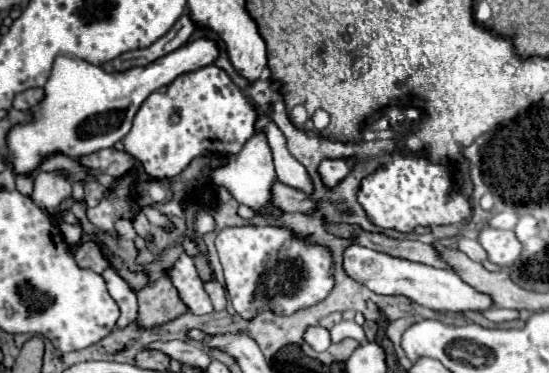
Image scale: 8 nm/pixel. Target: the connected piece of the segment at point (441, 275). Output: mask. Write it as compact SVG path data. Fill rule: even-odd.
M349 244L343 252L343 270L349 278L365 284L369 290L381 296L405 296L411 302L445 312L465 312L465 310L489 310L491 298L487 294L475 292L459 276L449 270L433 268L421 262L411 262L405 258L393 258L385 252L377 252L359 244Z

